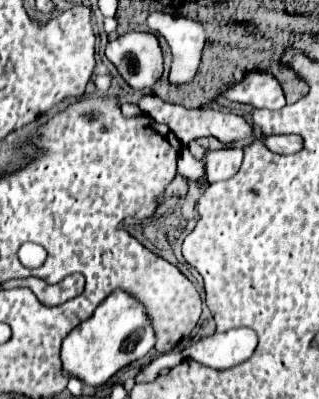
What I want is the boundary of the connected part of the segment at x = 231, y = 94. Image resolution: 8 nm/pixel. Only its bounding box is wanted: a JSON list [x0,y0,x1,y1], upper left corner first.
[221,70,285,110]

